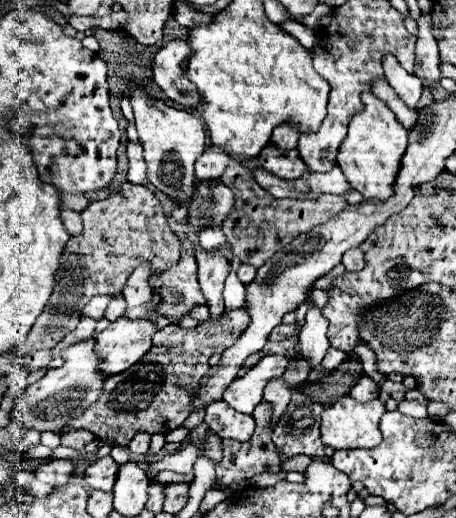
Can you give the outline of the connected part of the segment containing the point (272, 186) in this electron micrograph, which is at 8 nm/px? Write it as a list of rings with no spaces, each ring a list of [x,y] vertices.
[[[334,165],[326,173],[306,171],[300,179],[284,181],[264,169],[254,169],[254,179],[274,197],[294,197],[294,199],[316,199],[322,193],[346,193],[350,187],[344,179],[344,173]]]

